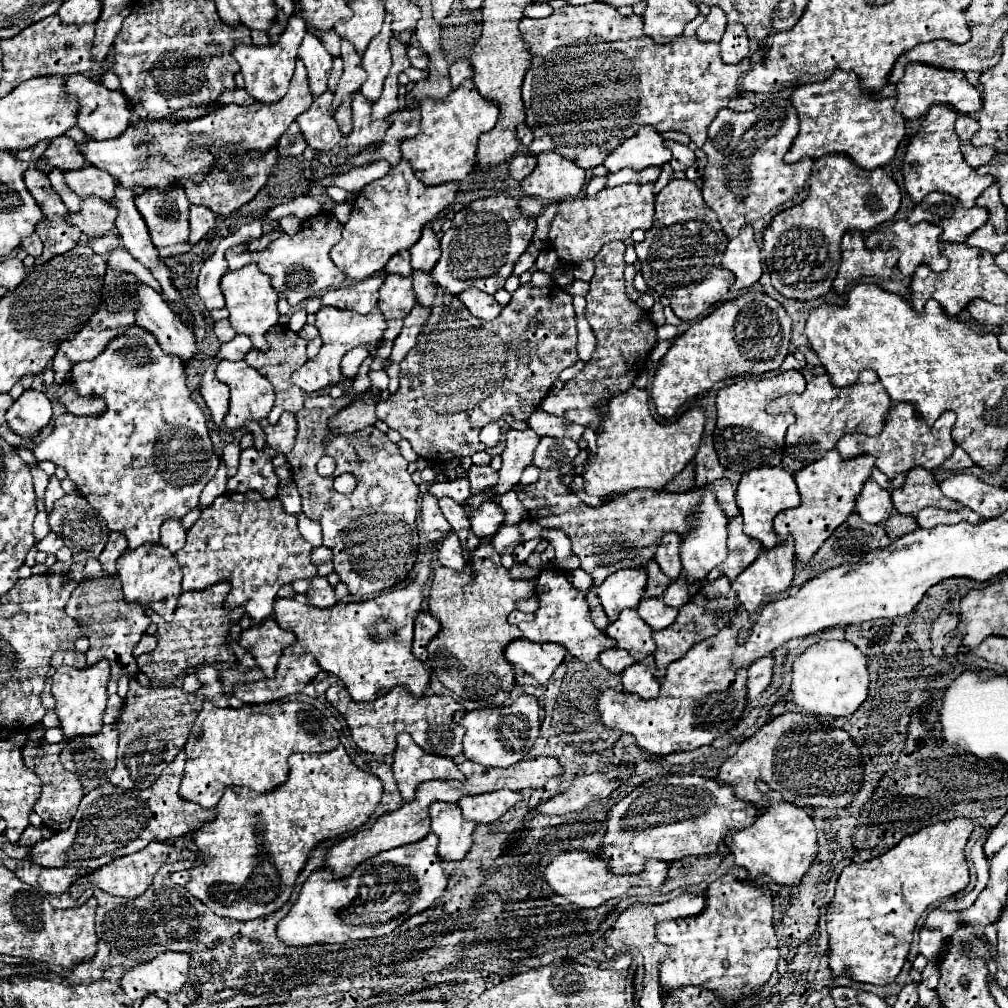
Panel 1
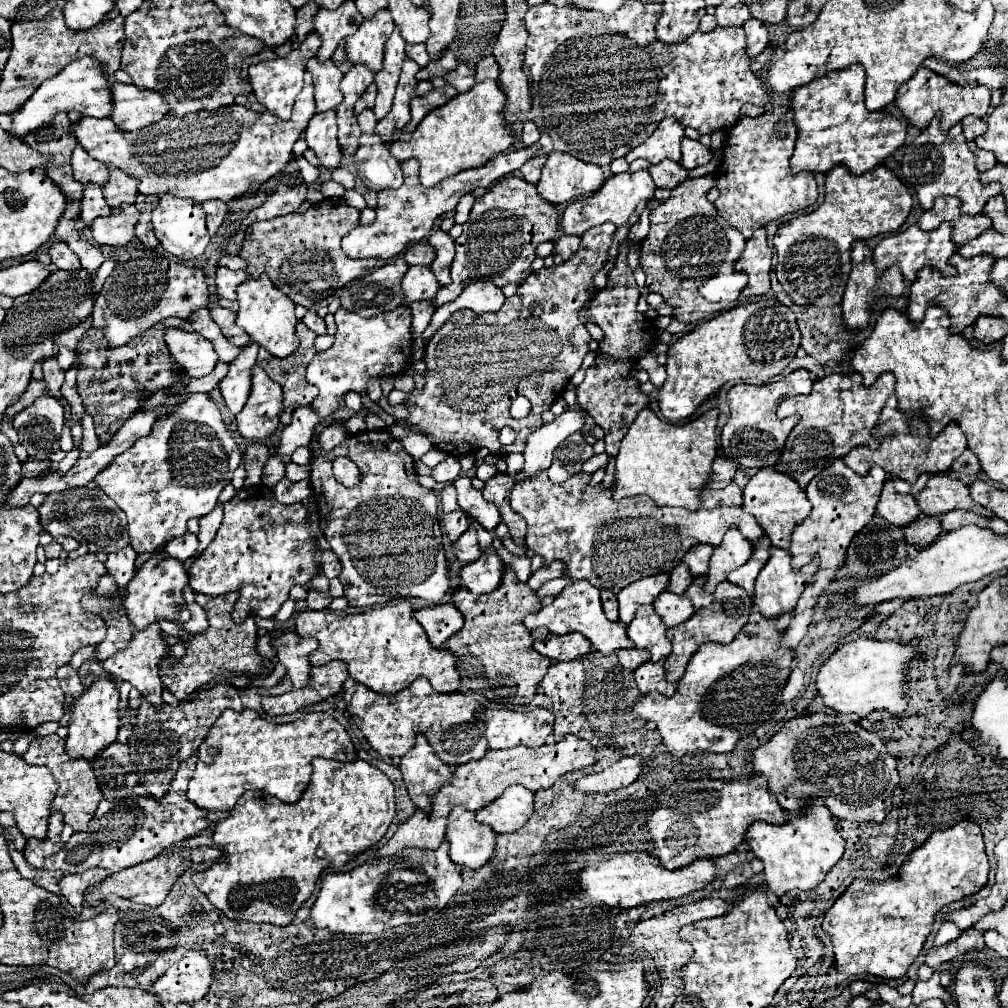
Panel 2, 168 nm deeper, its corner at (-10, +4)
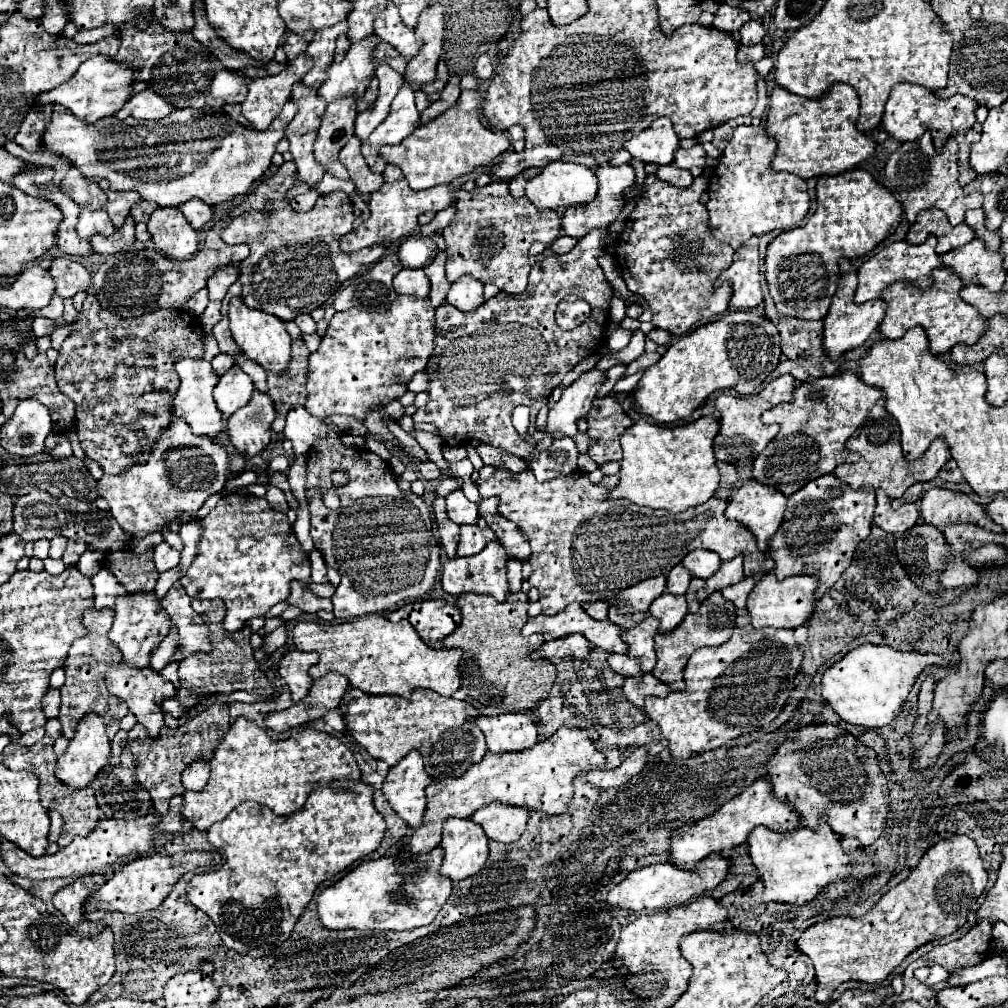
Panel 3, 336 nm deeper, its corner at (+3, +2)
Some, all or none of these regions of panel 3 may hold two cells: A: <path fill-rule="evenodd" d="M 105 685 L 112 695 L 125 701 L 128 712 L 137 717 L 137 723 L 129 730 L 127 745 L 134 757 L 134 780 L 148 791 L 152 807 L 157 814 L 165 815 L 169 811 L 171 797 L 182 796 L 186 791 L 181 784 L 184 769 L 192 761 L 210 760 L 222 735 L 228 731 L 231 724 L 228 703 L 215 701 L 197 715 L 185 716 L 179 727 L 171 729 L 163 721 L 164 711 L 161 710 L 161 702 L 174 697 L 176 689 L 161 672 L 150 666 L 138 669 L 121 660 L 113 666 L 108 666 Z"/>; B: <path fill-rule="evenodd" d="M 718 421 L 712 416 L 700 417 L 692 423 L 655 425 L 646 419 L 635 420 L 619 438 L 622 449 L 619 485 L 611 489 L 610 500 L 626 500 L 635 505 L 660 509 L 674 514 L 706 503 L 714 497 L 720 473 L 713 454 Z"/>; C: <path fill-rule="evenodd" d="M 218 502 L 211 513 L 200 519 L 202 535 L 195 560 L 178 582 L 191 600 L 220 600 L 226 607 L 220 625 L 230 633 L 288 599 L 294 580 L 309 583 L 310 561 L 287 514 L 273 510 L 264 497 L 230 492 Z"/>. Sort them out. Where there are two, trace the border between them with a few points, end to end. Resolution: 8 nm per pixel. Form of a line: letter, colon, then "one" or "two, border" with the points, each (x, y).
A: two, border (137, 722), (152, 737), (155, 737), (165, 724)
B: one
C: one

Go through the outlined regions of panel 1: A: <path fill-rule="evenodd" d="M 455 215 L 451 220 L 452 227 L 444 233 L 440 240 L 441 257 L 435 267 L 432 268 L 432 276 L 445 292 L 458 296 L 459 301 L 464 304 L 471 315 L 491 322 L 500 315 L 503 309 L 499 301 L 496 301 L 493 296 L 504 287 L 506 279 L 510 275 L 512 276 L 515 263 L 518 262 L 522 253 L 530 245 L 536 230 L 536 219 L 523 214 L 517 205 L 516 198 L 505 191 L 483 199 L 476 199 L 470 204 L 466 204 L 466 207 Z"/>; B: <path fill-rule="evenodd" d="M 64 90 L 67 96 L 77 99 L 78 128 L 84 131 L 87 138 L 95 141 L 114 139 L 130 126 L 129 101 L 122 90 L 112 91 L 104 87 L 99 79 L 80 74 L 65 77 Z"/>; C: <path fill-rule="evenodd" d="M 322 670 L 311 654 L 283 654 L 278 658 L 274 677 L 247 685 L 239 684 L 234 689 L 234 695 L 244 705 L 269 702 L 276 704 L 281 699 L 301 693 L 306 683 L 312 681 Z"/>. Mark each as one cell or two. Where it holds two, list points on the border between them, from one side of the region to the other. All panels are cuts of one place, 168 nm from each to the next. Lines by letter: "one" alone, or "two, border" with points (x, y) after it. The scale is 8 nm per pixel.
A: two, border (456, 295), (466, 288), (476, 287), (492, 296)
B: one
C: one

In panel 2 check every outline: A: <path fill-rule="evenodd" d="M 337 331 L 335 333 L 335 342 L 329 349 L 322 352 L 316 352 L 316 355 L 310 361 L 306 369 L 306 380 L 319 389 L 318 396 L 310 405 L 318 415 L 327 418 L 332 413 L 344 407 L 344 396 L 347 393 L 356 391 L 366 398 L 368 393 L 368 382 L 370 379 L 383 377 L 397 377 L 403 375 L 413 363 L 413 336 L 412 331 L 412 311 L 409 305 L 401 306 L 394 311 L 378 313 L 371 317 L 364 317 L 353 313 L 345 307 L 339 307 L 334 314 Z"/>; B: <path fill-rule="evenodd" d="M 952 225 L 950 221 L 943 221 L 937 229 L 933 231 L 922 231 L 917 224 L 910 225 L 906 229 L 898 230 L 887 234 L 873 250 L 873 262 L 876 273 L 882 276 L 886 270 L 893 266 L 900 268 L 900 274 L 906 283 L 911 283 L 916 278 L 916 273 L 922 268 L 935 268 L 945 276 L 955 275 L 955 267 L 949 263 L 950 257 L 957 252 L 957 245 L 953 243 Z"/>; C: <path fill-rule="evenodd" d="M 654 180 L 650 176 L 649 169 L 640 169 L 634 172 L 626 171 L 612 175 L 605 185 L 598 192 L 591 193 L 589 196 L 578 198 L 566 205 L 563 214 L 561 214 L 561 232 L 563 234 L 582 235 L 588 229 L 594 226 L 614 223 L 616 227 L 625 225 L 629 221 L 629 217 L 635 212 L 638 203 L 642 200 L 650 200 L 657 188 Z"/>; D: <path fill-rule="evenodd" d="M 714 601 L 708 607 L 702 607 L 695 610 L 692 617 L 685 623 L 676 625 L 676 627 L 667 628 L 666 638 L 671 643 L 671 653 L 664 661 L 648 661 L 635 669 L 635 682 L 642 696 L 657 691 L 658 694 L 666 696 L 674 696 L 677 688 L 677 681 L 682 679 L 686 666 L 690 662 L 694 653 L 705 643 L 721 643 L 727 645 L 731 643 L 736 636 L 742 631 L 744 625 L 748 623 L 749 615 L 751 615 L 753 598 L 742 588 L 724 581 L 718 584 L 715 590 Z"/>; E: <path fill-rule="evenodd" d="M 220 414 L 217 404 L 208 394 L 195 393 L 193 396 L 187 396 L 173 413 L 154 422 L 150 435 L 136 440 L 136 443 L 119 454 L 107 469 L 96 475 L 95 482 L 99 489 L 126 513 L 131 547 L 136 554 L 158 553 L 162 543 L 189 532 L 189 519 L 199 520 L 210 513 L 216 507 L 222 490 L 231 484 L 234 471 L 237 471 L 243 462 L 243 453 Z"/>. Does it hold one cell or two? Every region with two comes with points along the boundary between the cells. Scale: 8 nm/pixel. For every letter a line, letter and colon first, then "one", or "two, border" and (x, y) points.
A: one
B: one
C: one
D: two, border (664, 663), (665, 678), (676, 684)
E: one

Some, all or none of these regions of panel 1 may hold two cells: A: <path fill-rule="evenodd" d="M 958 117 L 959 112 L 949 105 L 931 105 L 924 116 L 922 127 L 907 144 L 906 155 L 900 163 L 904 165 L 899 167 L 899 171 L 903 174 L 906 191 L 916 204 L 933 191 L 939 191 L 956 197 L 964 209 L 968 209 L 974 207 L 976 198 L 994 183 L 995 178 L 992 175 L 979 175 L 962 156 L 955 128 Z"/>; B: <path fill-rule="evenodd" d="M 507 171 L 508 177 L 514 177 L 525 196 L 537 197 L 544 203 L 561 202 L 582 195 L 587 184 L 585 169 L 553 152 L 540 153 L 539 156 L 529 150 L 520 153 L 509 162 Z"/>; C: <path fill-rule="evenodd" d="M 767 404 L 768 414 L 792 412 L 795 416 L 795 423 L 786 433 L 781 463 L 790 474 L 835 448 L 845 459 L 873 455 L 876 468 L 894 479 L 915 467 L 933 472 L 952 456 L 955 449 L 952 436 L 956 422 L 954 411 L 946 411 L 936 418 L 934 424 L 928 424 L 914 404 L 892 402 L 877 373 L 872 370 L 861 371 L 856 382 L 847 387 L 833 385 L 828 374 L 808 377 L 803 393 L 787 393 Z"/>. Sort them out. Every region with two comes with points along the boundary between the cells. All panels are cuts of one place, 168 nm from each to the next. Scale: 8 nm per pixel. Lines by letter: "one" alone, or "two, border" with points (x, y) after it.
A: one
B: two, border (537, 156), (536, 164), (531, 171), (517, 183)
C: two, border (893, 402), (887, 411), (885, 425), (878, 434), (848, 432), (837, 441), (835, 447)

